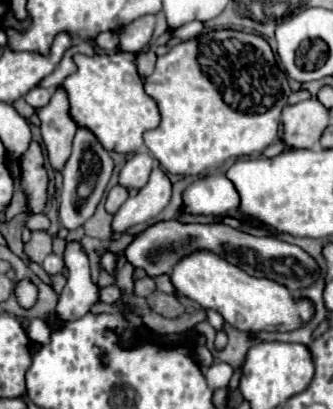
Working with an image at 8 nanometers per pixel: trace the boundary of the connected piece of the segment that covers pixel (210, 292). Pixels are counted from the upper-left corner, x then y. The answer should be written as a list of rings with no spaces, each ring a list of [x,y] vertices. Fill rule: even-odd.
[[[207,250],[193,252],[183,258],[173,268],[171,282],[179,292],[199,302],[203,308],[217,310],[225,322],[243,332],[291,332],[305,326],[315,316],[315,306],[309,298],[293,298],[291,292],[279,282],[269,282],[269,278],[253,278]]]

